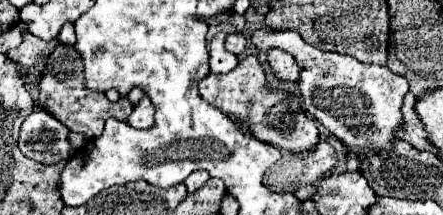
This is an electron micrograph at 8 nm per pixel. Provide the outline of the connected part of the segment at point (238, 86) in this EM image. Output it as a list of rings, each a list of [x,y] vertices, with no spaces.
[[[247,55],[233,71],[217,75],[209,73],[199,81],[201,97],[225,115],[235,115],[243,125],[251,127],[249,133],[263,143],[275,145],[291,153],[307,153],[319,141],[319,129],[313,117],[309,117],[295,93],[269,89],[263,63],[257,55]]]

